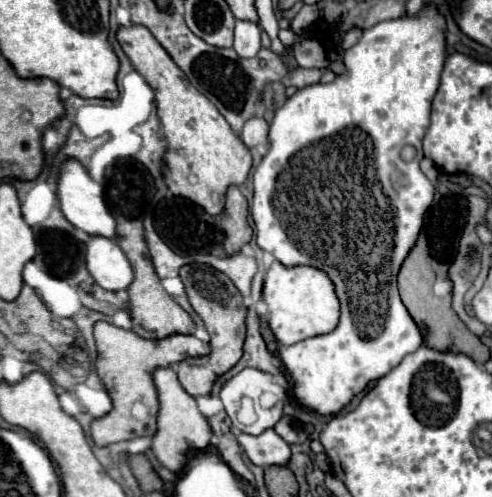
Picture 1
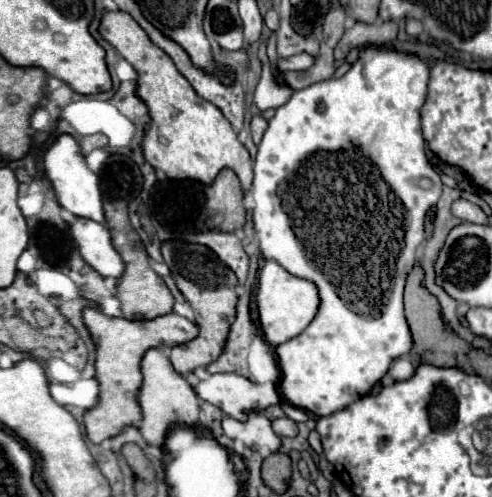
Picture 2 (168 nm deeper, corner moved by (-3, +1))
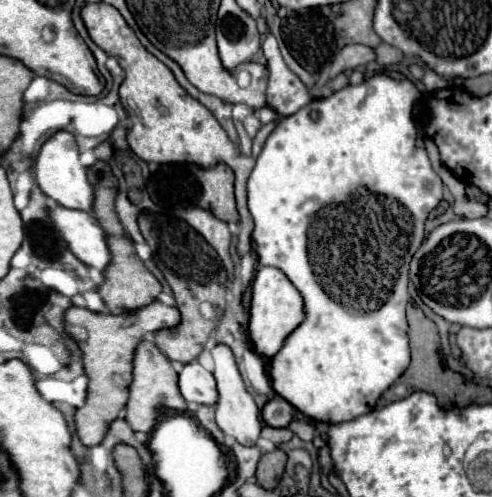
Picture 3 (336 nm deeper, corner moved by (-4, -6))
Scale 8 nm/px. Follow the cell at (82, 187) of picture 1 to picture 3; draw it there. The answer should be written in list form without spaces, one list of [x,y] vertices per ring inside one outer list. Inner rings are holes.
[[[56,131],[60,135],[52,135],[40,149],[36,163],[34,163],[34,171],[36,171],[36,181],[40,185],[40,189],[52,197],[56,203],[70,207],[70,209],[82,209],[82,211],[92,211],[92,201],[94,201],[94,193],[92,193],[92,185],[88,183],[86,177],[86,169],[80,165],[78,161],[78,145],[72,133],[68,131]]]

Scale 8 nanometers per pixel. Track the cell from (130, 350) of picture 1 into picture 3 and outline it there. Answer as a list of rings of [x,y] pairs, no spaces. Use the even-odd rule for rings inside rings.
[[[154,299],[146,307],[122,313],[122,315],[94,313],[84,307],[70,307],[64,313],[66,325],[82,325],[88,331],[88,339],[80,341],[82,363],[88,377],[88,395],[86,395],[86,403],[78,407],[74,415],[76,433],[82,445],[86,447],[98,445],[104,439],[110,423],[118,417],[118,411],[126,405],[126,387],[130,385],[134,347],[142,341],[144,333],[158,331],[162,327],[174,327],[178,325],[178,319],[180,319],[178,309],[164,305],[158,299]]]

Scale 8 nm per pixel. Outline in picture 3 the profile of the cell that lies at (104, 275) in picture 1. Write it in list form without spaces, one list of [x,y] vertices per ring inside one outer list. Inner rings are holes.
[[[56,205],[48,209],[48,215],[56,231],[62,235],[70,251],[80,261],[100,271],[106,269],[106,263],[110,263],[110,251],[106,247],[106,233],[100,227],[100,223],[92,217],[92,213]]]

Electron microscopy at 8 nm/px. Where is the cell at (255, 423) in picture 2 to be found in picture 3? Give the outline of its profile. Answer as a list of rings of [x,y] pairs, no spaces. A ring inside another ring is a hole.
[[[216,343],[216,345],[210,345],[210,355],[214,359],[214,377],[216,377],[216,389],[218,389],[218,401],[214,405],[218,427],[226,435],[232,435],[242,445],[256,445],[260,437],[260,429],[262,429],[260,419],[258,419],[258,407],[254,403],[254,397],[246,391],[246,385],[234,361],[234,353],[230,351],[228,345]]]

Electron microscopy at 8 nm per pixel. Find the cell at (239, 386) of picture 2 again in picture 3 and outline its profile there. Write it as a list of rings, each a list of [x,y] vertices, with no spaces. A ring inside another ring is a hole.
[[[198,361],[184,363],[178,373],[178,387],[188,403],[214,405],[214,399],[218,399],[218,391],[214,391],[214,375],[210,375],[210,371],[206,371]]]

